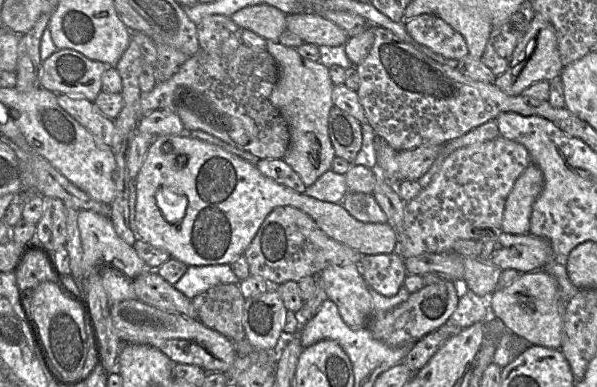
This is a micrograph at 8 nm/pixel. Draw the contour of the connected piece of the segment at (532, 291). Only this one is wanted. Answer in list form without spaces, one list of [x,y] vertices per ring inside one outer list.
[[[544,270],[521,273],[509,285],[496,289],[488,297],[490,315],[500,319],[507,329],[532,345],[560,349],[563,313],[559,288],[555,279]]]

